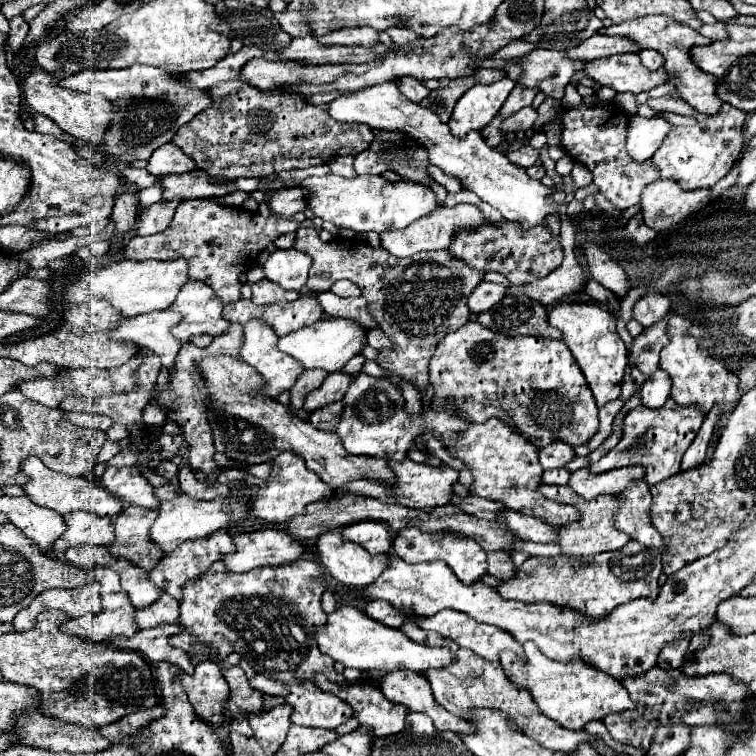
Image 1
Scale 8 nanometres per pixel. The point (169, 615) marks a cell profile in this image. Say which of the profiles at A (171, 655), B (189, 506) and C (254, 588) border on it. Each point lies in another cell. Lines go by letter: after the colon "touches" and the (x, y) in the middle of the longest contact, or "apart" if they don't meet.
A: touches (158, 624)
B: apart
C: touches (179, 611)

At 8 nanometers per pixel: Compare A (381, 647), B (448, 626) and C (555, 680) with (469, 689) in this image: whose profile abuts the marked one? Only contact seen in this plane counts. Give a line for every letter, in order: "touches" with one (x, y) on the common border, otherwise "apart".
A: touches (442, 667)
B: touches (478, 654)
C: touches (534, 701)

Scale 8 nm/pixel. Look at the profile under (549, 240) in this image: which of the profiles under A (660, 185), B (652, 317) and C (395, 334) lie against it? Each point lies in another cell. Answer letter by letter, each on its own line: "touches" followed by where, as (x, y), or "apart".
A: apart
B: apart
C: touches (464, 262)

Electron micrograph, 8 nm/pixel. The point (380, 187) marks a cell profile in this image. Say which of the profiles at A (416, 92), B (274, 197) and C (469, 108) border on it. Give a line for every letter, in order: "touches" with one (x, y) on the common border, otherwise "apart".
A: apart
B: touches (305, 195)
C: apart

